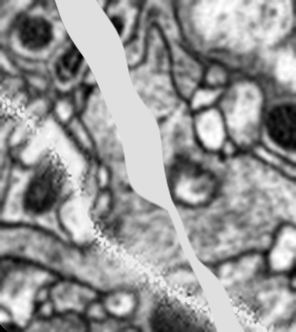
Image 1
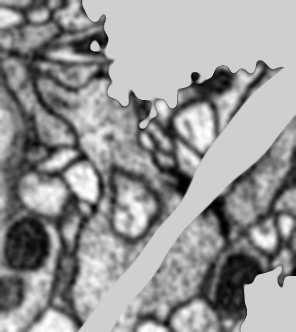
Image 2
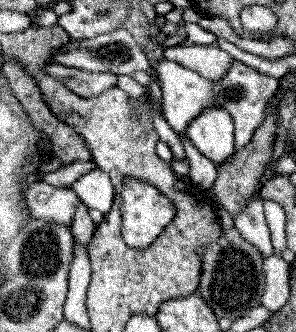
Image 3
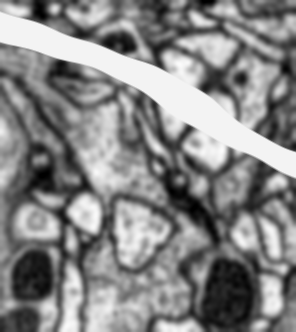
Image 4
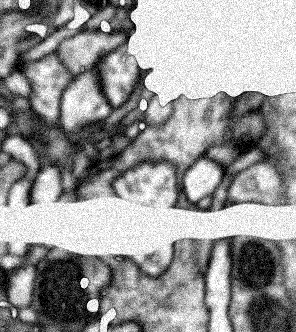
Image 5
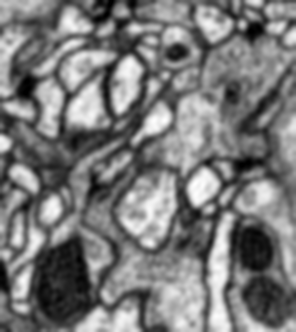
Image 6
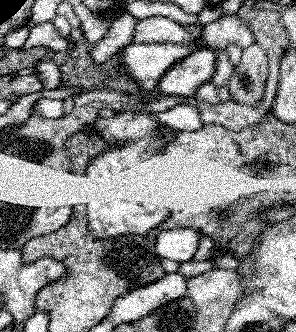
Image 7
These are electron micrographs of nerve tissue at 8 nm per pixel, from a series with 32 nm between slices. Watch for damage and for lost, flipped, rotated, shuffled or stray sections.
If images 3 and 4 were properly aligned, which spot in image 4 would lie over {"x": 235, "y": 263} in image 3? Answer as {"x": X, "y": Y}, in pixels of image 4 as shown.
{"x": 230, "y": 277}

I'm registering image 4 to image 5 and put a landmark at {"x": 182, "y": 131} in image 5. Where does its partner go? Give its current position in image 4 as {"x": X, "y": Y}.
{"x": 107, "y": 158}

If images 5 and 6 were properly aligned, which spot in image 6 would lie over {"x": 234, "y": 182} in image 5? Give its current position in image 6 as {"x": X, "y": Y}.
{"x": 235, "y": 195}

